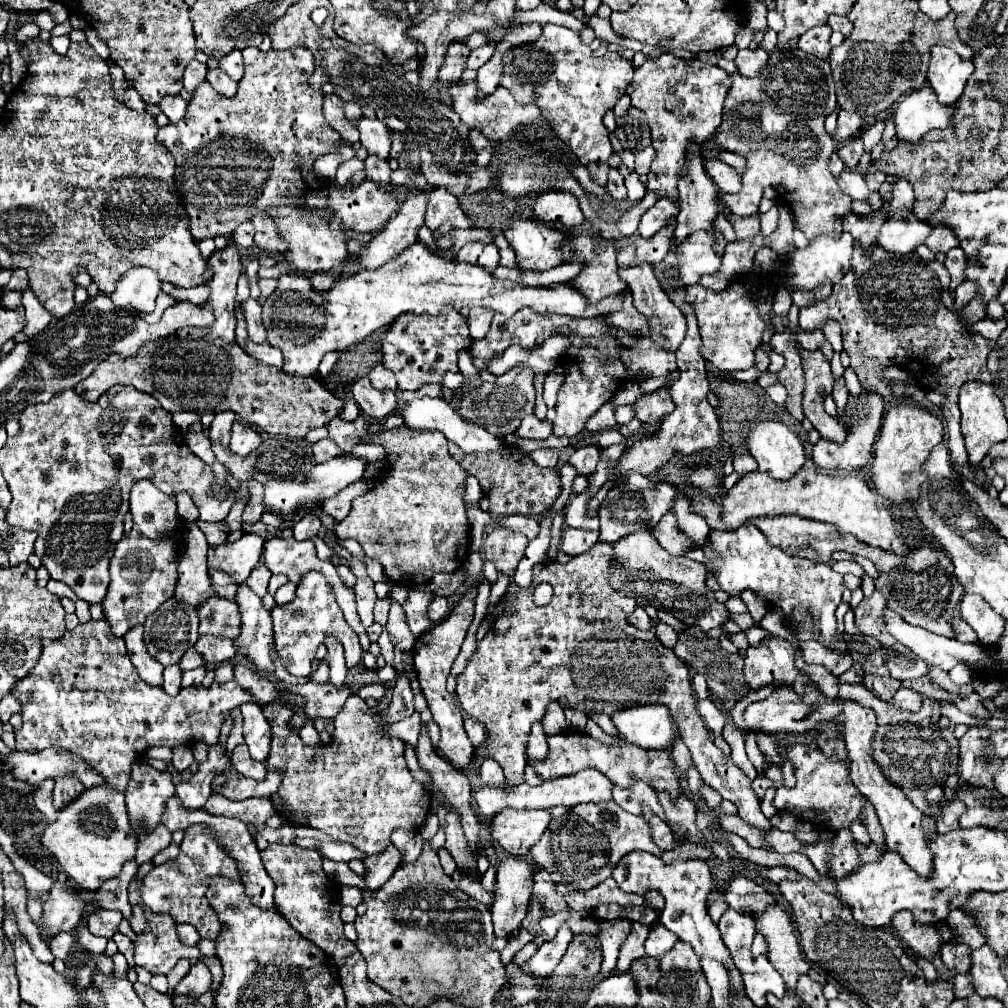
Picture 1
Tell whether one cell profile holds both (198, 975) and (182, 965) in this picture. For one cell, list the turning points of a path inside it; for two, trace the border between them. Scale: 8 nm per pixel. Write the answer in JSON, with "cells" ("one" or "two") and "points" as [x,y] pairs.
{"cells":"two","points":[[174,995],[178,983],[180,983],[180,981],[188,974],[191,964]]}

